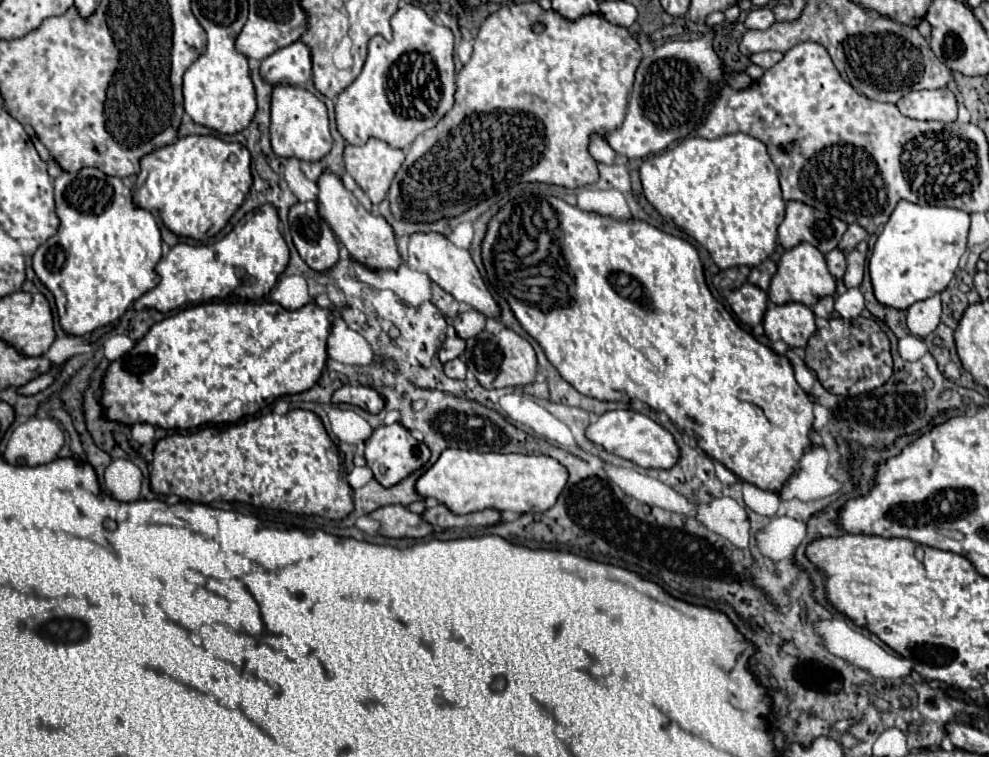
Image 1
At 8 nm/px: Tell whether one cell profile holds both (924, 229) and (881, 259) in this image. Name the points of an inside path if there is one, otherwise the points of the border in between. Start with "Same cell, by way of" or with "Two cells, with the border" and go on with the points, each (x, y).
Same cell, by way of (898, 243)

